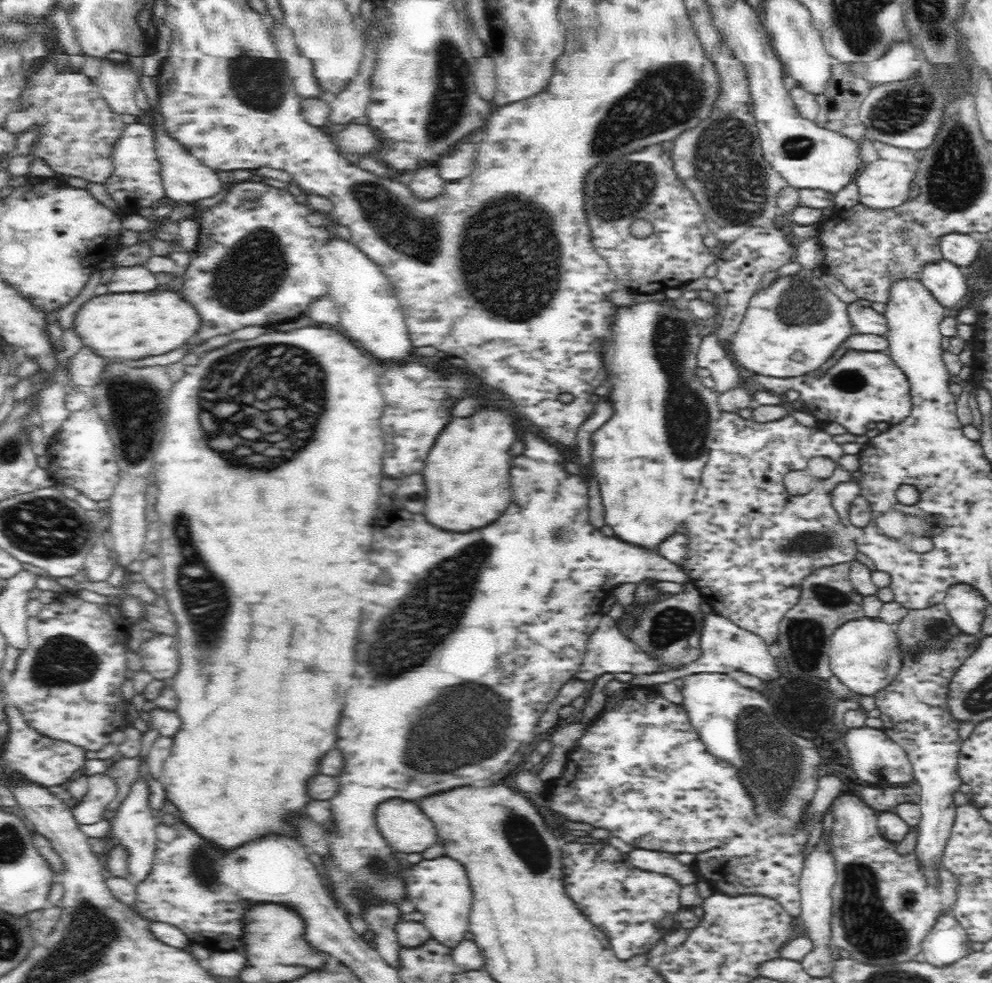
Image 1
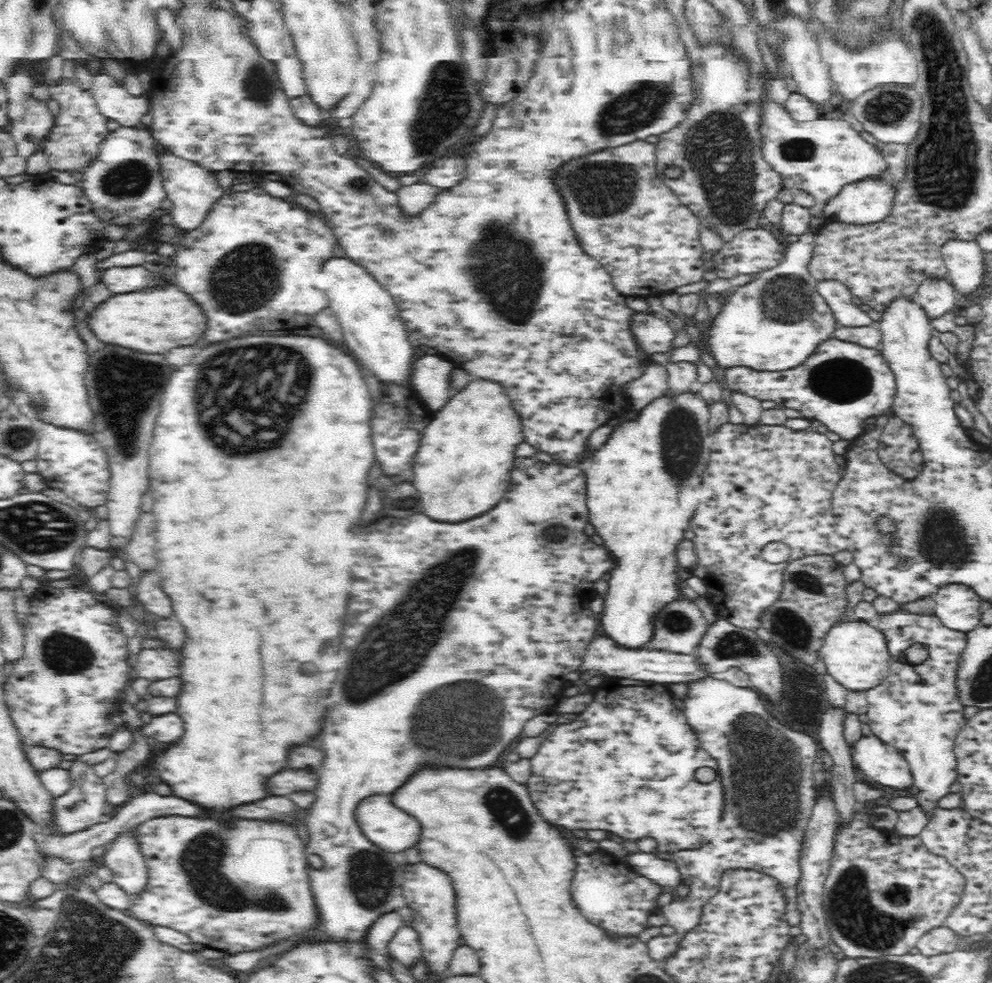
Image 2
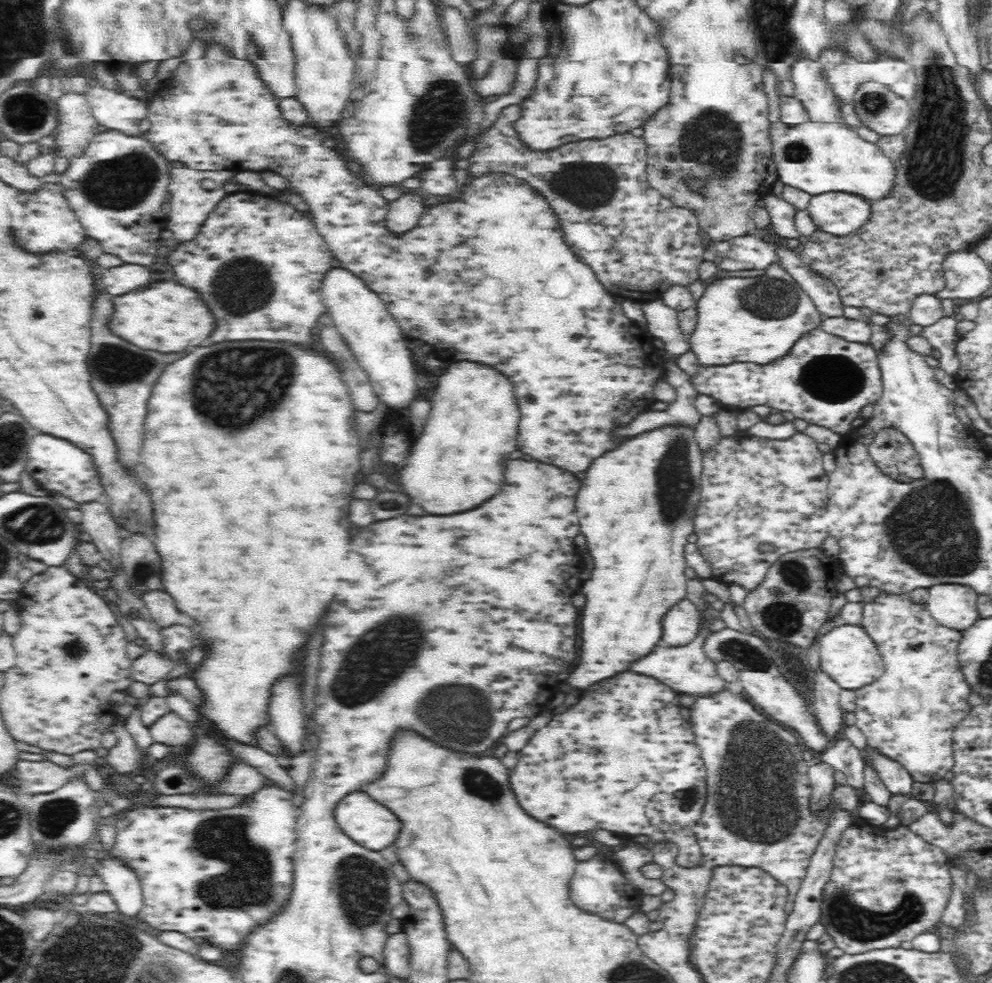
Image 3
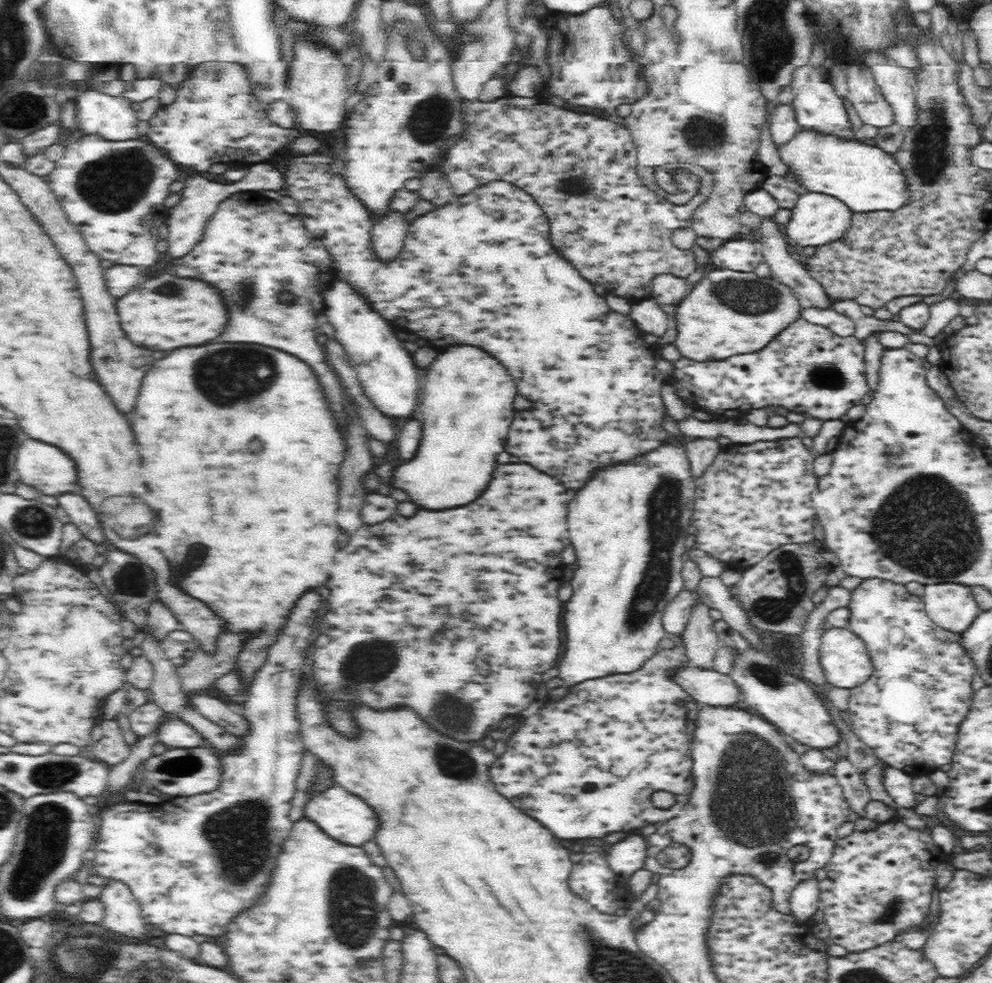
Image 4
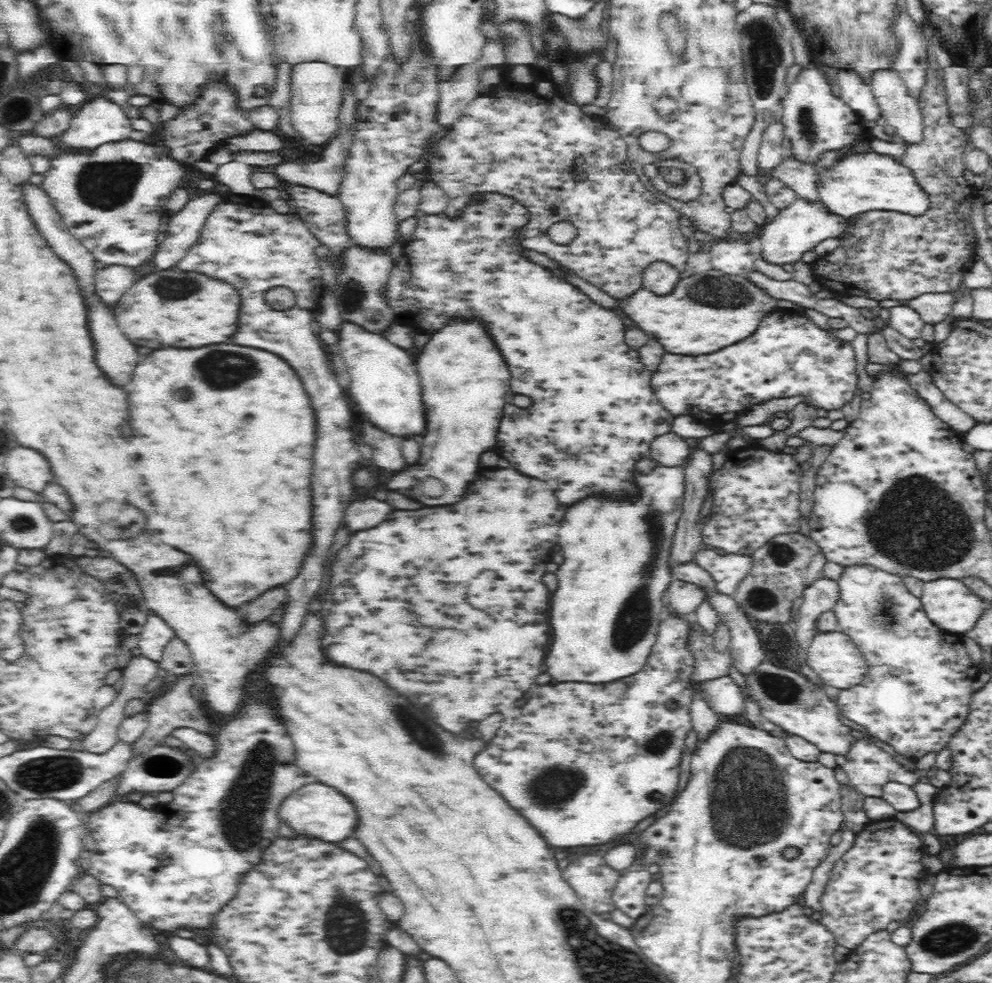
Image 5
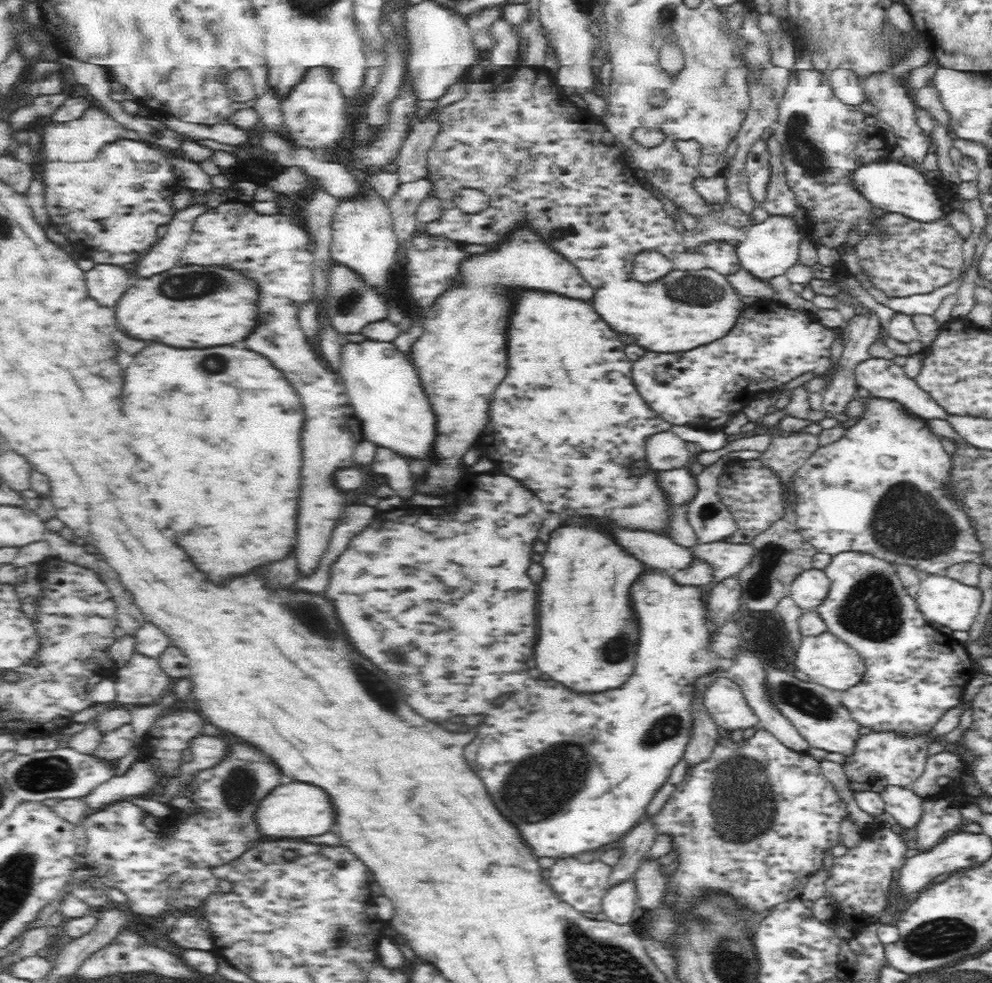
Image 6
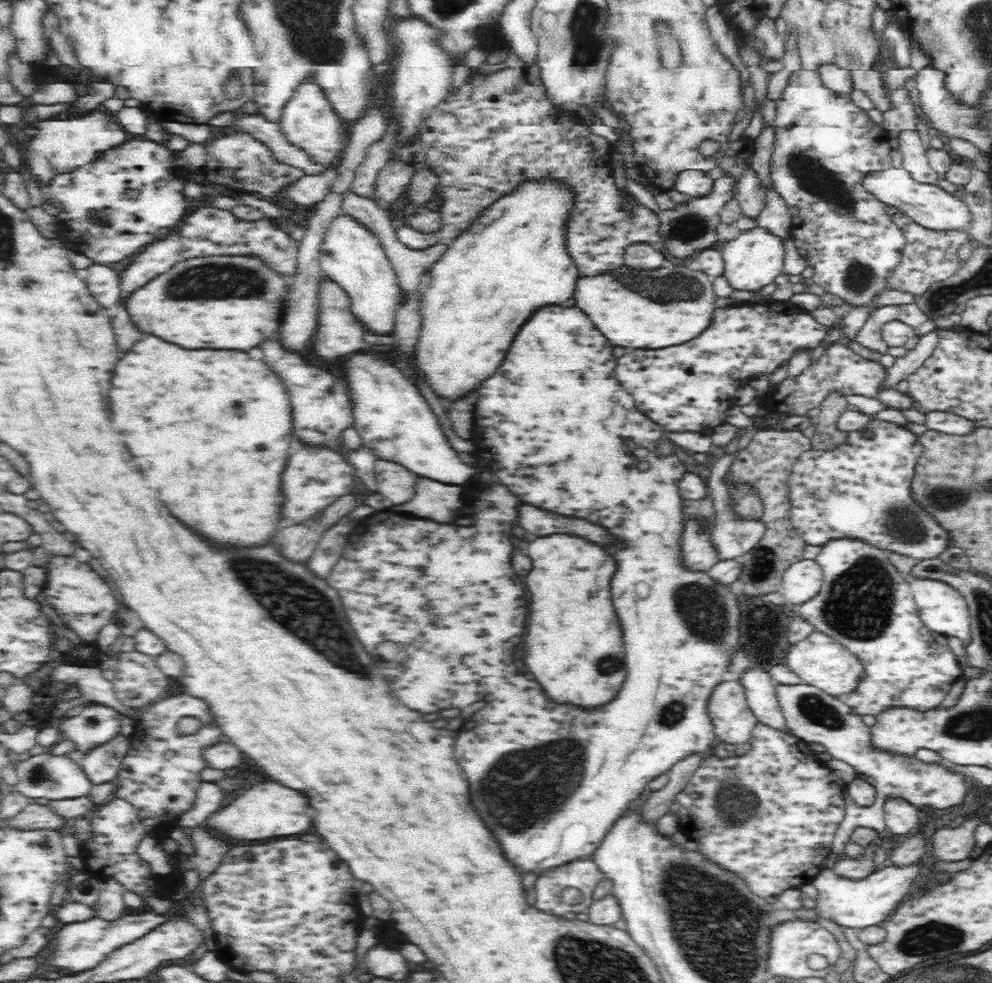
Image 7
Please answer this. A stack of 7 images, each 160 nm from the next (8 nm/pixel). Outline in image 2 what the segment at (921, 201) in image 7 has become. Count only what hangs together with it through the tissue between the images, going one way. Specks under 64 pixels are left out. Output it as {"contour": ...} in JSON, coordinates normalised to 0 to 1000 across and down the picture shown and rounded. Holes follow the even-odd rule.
{"contour":[[[773,101],[766,134],[769,160],[778,172],[787,177],[789,189],[806,192],[821,200],[822,208],[816,212],[819,221],[830,221],[829,210],[849,190],[869,183],[887,182],[897,176],[891,158],[883,149],[873,144],[853,121],[830,122],[826,119],[821,124],[802,124],[788,106]]]}

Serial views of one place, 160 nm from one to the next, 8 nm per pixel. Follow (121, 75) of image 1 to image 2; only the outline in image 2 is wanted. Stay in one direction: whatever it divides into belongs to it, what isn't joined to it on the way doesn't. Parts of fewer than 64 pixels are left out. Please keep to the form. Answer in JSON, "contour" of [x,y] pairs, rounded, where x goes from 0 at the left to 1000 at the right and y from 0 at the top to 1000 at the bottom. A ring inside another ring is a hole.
{"contour":[[[97,71],[97,77],[94,79],[93,90],[90,92],[94,101],[97,102],[96,108],[101,112],[101,116],[121,128],[127,128],[127,130],[137,130],[141,126],[141,120],[149,116],[149,110],[152,106],[149,106],[150,101],[147,98],[135,99],[129,95],[127,89],[121,86],[117,81],[104,72]]]}

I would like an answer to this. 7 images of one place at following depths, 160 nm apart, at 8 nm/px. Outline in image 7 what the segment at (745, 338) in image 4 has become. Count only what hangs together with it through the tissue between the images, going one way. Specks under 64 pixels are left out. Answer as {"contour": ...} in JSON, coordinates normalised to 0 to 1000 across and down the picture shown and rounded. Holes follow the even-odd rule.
{"contour":[[[673,269],[657,275],[637,274],[629,270],[609,279],[613,281],[582,282],[577,303],[579,311],[599,328],[613,350],[627,354],[669,354],[688,350],[714,334],[722,312],[722,300],[710,278],[694,271]]]}

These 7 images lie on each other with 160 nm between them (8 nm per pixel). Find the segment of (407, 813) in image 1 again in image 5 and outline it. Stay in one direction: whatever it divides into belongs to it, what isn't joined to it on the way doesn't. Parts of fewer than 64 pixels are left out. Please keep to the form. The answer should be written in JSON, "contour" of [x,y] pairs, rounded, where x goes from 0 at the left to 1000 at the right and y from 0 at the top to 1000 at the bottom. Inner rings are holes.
{"contour":[[[321,796],[307,797],[287,810],[280,820],[279,832],[286,842],[292,840],[298,848],[321,852],[327,857],[351,852],[359,836],[355,818],[351,818],[351,814],[347,814],[347,810],[343,810],[343,806],[339,806],[337,802],[331,802],[328,798]]]}

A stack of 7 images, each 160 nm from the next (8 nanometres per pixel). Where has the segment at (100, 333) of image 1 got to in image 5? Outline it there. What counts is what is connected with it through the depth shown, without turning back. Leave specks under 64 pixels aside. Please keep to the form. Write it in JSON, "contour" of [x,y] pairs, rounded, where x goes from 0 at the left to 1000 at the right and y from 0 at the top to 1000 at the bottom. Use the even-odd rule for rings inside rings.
{"contour":[[[161,275],[141,283],[121,303],[121,307],[115,313],[115,323],[119,326],[119,332],[131,346],[145,344],[143,348],[141,346],[135,348],[145,350],[149,354],[161,354],[161,352],[202,354],[212,350],[226,350],[240,336],[244,303],[236,291],[232,289],[222,291],[222,289],[226,287],[214,285],[212,281],[202,277]]]}

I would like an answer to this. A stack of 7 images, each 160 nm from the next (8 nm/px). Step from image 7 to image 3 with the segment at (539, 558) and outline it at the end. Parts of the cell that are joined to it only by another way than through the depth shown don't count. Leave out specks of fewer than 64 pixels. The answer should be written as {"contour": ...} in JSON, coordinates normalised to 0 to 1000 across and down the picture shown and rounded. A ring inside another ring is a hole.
{"contour":[[[669,433],[669,435],[663,435],[663,437],[659,437],[659,439],[653,439],[653,442],[645,442],[645,444],[641,444],[641,446],[637,446],[637,448],[633,448],[633,450],[629,450],[625,456],[621,456],[621,458],[617,458],[617,460],[611,460],[607,466],[603,466],[603,468],[599,468],[599,472],[595,474],[595,478],[593,478],[593,482],[591,482],[591,486],[589,486],[589,490],[587,490],[587,494],[585,494],[585,498],[583,498],[583,503],[581,503],[581,525],[583,525],[583,539],[585,539],[585,543],[591,547],[591,557],[593,557],[593,564],[595,564],[595,568],[597,568],[597,580],[595,580],[595,588],[593,590],[589,590],[587,592],[587,596],[585,596],[585,600],[589,602],[589,606],[591,606],[591,612],[589,612],[589,621],[585,621],[585,633],[583,633],[583,669],[581,669],[581,675],[579,675],[579,680],[577,680],[577,684],[573,686],[573,691],[571,692],[571,696],[575,697],[579,700],[591,700],[591,698],[595,698],[595,696],[599,696],[599,694],[605,694],[605,692],[611,692],[613,688],[621,688],[621,686],[625,686],[625,684],[631,684],[635,678],[639,674],[643,674],[645,671],[649,669],[649,667],[653,667],[657,661],[662,657],[663,651],[667,650],[668,647],[668,637],[667,630],[669,626],[679,616],[684,610],[693,608],[693,574],[691,569],[691,560],[694,552],[694,545],[700,541],[700,524],[702,514],[706,509],[706,479],[708,478],[708,463],[710,460],[704,456],[702,452],[702,448],[700,448],[699,443],[700,435],[692,435],[691,433]],[[661,478],[667,478],[667,486],[663,486],[661,484]],[[637,486],[641,486],[641,488],[637,488]],[[647,486],[647,488],[645,488]],[[661,486],[663,486],[663,501],[657,501],[661,494]],[[637,490],[643,490],[643,492],[637,492]],[[639,494],[649,494],[647,498],[651,498],[651,501],[641,501],[641,498],[645,498],[645,496],[639,496]]]}

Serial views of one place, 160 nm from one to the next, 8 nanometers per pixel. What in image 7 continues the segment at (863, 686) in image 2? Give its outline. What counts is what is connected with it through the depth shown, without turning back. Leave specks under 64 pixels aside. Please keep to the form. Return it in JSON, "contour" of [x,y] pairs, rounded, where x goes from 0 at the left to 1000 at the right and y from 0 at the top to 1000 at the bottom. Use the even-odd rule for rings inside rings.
{"contour":[[[819,642],[810,651],[796,656],[792,661],[791,675],[810,696],[846,710],[861,704],[872,687],[869,674],[860,663],[838,647],[825,642]]]}

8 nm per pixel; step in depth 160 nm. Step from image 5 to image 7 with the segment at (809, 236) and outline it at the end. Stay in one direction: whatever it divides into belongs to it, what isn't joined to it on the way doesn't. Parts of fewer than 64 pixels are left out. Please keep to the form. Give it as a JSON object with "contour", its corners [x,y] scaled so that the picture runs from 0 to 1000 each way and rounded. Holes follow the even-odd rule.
{"contour":[[[761,231],[749,235],[741,244],[726,247],[724,255],[730,267],[728,282],[739,297],[764,297],[770,291],[781,287],[789,278],[790,248],[786,242],[778,240],[769,232]]]}

